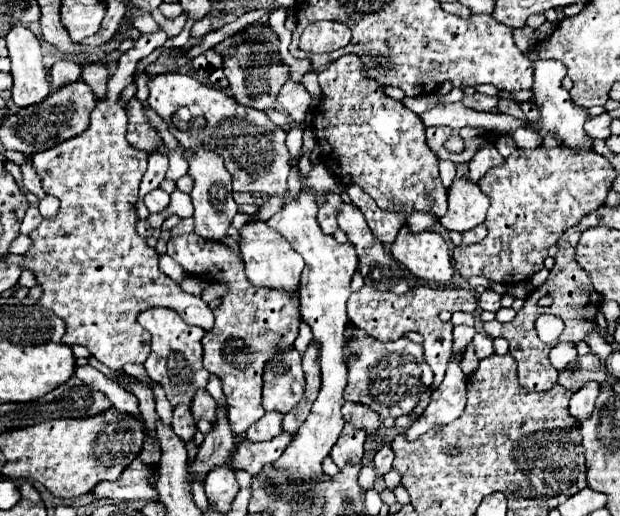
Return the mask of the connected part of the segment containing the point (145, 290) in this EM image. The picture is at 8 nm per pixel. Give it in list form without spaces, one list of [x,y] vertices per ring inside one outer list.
[[[163,30],[141,34],[135,40],[135,46],[119,56],[117,70],[107,82],[105,98],[97,100],[97,106],[91,112],[89,128],[83,134],[69,138],[51,150],[43,150],[31,156],[33,168],[41,178],[43,190],[61,200],[61,210],[53,220],[43,220],[39,228],[35,228],[29,234],[33,244],[25,252],[27,260],[23,268],[31,270],[37,276],[37,282],[45,292],[39,302],[65,320],[67,332],[63,336],[63,344],[85,346],[101,364],[113,370],[121,370],[129,362],[143,364],[147,360],[147,354],[151,352],[151,335],[137,322],[139,310],[153,307],[175,308],[187,324],[199,326],[205,332],[209,332],[213,326],[211,308],[201,298],[183,292],[177,282],[163,274],[159,268],[159,254],[155,252],[155,248],[147,246],[145,238],[141,238],[135,232],[135,202],[139,198],[141,178],[147,170],[147,154],[135,150],[133,146],[127,146],[127,114],[119,102],[119,94],[127,84],[131,84],[137,62],[151,54],[155,48],[163,46],[165,42],[167,34]]]

